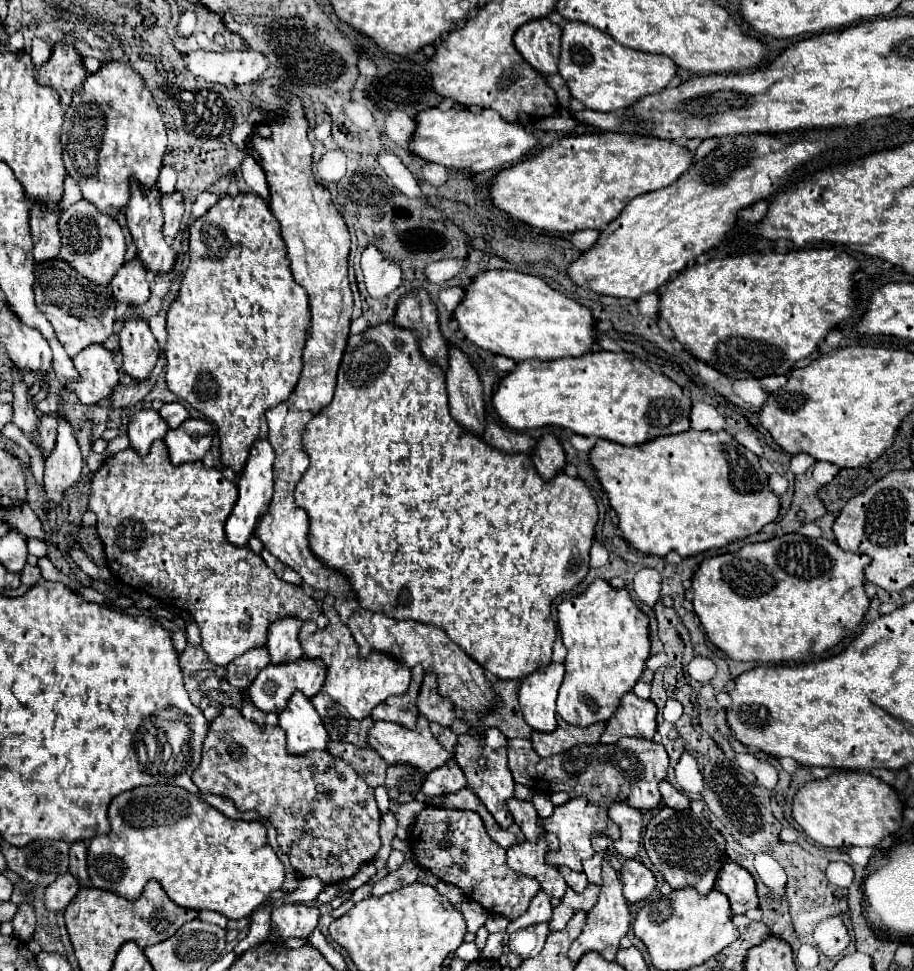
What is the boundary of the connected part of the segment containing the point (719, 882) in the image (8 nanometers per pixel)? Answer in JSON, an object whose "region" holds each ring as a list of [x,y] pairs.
{"region":[[[726,863],[716,879],[716,889],[730,899],[732,915],[742,915],[758,907],[754,877],[738,863]]]}

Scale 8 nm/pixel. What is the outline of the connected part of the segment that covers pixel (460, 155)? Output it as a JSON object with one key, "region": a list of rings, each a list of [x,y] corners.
{"region":[[[426,109],[416,115],[416,131],[412,133],[412,139],[408,141],[408,149],[422,157],[424,161],[432,161],[438,165],[444,165],[448,169],[468,169],[470,173],[482,173],[488,169],[500,169],[506,165],[512,165],[520,161],[528,151],[532,151],[536,145],[536,139],[532,133],[528,133],[522,125],[510,125],[508,121],[502,121],[498,113],[492,109],[482,109],[480,113],[472,113],[468,109]]]}

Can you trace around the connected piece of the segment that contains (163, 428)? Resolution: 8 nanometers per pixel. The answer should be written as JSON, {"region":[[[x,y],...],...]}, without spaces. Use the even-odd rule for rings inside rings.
{"region":[[[142,409],[136,411],[130,417],[128,423],[128,439],[130,439],[130,447],[144,457],[150,451],[150,445],[156,439],[164,439],[164,435],[168,433],[168,423],[160,417],[158,411],[154,409]]]}

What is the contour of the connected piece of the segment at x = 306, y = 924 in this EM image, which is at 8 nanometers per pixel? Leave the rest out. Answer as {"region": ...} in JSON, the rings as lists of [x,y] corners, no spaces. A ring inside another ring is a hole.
{"region":[[[300,903],[284,905],[272,911],[272,933],[268,941],[282,941],[288,937],[308,937],[318,925],[318,909]]]}

